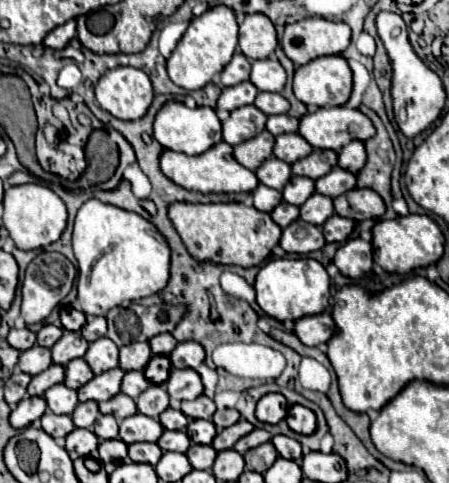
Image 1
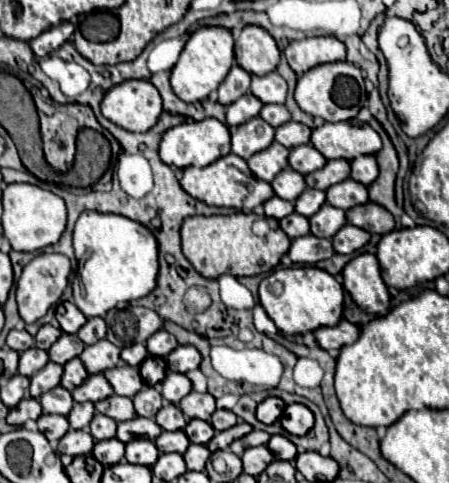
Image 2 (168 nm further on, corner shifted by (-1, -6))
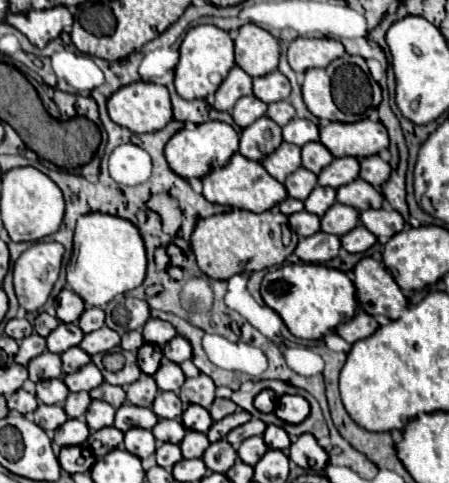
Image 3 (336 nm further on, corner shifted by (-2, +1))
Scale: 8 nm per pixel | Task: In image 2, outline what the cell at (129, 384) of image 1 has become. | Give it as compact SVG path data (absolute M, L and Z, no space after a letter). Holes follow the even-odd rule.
M120 363L114 369L106 369L104 377L112 385L114 393L116 395L124 395L124 397L136 395L136 391L140 391L142 385L144 385L144 381L140 379L138 367L130 367L126 363Z

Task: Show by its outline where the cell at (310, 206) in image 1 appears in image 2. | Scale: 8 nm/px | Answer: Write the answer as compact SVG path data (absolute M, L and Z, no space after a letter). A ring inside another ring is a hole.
M324 203L324 207L310 219L312 235L326 237L326 239L332 239L336 231L344 225L346 225L346 213L338 207L332 207L330 203Z

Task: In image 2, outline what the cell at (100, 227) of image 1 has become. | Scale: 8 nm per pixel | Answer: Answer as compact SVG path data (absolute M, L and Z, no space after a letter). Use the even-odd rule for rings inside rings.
M84 211L74 227L74 251L76 257L84 259L78 263L76 281L72 281L74 303L86 317L104 317L110 309L122 307L134 299L140 299L156 287L158 277L158 243L152 231L128 217L114 215L114 213L98 213L98 211Z

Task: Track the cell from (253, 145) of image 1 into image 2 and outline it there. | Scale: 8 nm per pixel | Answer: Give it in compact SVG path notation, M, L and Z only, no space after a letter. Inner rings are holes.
M274 141L272 147L268 147L268 149L260 151L260 153L256 153L252 159L248 159L248 167L252 169L252 173L254 173L258 179L272 183L272 179L274 179L280 171L288 169L288 153L290 153L290 151L288 151L284 145L280 145L280 143Z

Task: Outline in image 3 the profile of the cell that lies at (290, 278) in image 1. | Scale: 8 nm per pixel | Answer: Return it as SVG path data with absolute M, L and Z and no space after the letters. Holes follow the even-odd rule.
M287 264L269 270L261 284L261 296L265 304L281 316L289 332L305 340L323 338L325 332L335 330L341 322L349 320L359 306L355 286L347 274L323 264Z

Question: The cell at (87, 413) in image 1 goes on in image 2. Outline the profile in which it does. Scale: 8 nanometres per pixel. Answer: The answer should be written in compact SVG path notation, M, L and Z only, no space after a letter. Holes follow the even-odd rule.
M88 401L88 403L74 403L72 411L68 413L68 421L70 421L70 427L72 429L86 429L88 423L92 421L96 409L94 405Z

